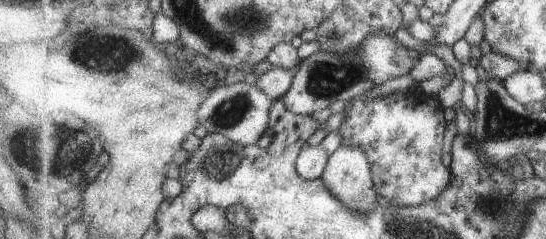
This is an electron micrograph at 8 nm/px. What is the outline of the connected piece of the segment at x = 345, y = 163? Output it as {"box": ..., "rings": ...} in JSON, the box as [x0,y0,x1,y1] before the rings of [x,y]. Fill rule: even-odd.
{"box":[323,145,379,213],"rings":[[[342,145],[330,158],[323,180],[339,200],[342,200],[350,209],[371,213],[379,206],[379,193],[372,171],[372,164],[364,149],[355,145]]]}

